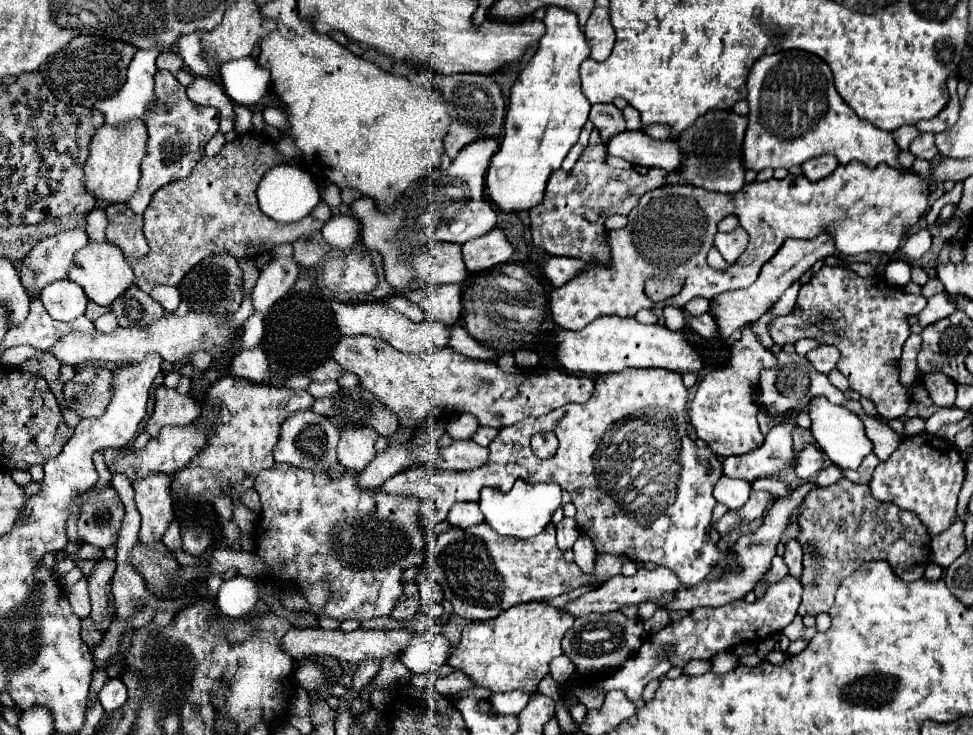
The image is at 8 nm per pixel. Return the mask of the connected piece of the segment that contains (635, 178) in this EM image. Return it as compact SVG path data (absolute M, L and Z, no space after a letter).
M594 104L590 110L590 122L600 132L600 142L586 148L570 172L556 170L550 176L544 202L530 210L530 230L533 244L552 256L576 256L588 264L608 266L612 252L608 248L608 230L604 228L604 220L612 214L628 214L646 192L666 184L668 172L650 168L646 174L640 174L634 168L608 168L604 164L608 158L606 142L626 130L624 116L614 104Z

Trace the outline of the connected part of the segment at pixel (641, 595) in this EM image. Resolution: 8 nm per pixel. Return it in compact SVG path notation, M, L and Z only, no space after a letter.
M638 568L638 572L630 578L618 574L618 576L612 576L608 578L600 588L596 590L590 590L586 594L582 594L580 598L568 602L566 606L562 606L560 610L570 614L570 616L586 616L586 614L592 614L592 612L614 612L626 604L642 604L642 602L650 602L650 600L672 600L676 588L682 588L682 584L676 580L676 576L672 576L672 572L668 572L668 568L656 568L656 570L646 570L646 568Z

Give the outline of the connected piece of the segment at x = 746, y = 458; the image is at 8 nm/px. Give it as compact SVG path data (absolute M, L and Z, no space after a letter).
M798 412L792 414L792 416L786 416L786 420L782 424L778 424L776 428L770 430L770 434L766 436L764 444L760 450L756 452L748 452L744 456L730 456L725 458L722 462L723 472L728 478L742 478L742 480L756 480L756 478L766 478L766 476L776 476L778 472L782 472L786 466L792 466L792 460L794 460L794 450L792 450L792 438L790 438L790 432L796 428L794 420L796 420Z

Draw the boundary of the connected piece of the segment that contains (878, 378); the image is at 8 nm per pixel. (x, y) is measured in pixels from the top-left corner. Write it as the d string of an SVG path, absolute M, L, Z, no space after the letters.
M822 266L812 274L810 282L800 286L794 304L798 314L790 312L770 320L770 336L780 348L794 344L800 338L812 338L818 344L836 346L840 350L836 370L848 378L854 392L874 402L876 412L882 418L892 420L904 416L912 402L912 388L904 388L900 384L896 364L900 360L902 346L910 336L908 316L918 314L924 306L924 296L908 294L902 288L890 286L882 278L862 278L842 266Z

